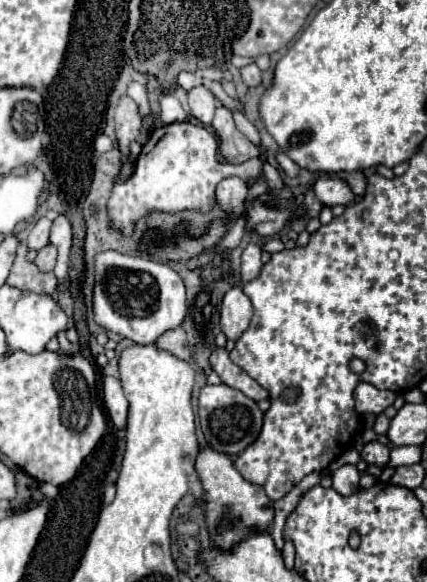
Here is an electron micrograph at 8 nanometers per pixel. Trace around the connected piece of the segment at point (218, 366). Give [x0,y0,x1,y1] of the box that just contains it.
[210,348,268,402]

